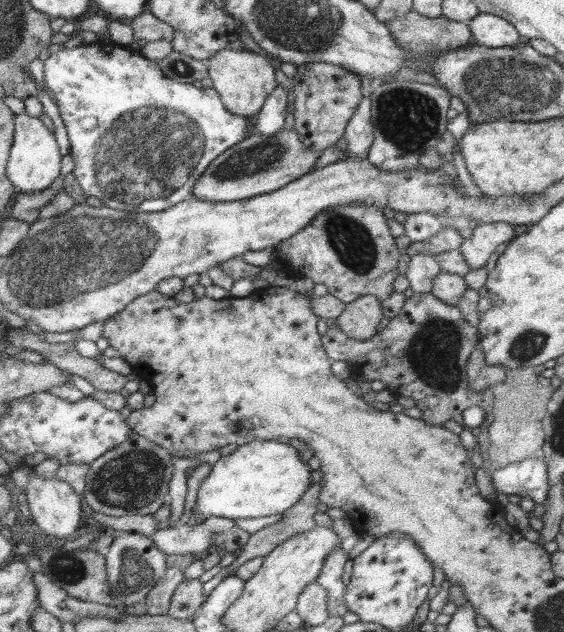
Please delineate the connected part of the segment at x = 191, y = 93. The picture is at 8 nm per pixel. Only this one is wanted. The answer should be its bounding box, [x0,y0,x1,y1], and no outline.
[45,41,250,212]

